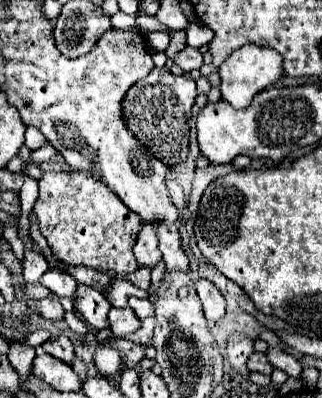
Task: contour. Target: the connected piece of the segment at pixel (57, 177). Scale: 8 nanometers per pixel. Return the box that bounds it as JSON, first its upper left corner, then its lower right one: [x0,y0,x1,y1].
[34,172,142,274]

